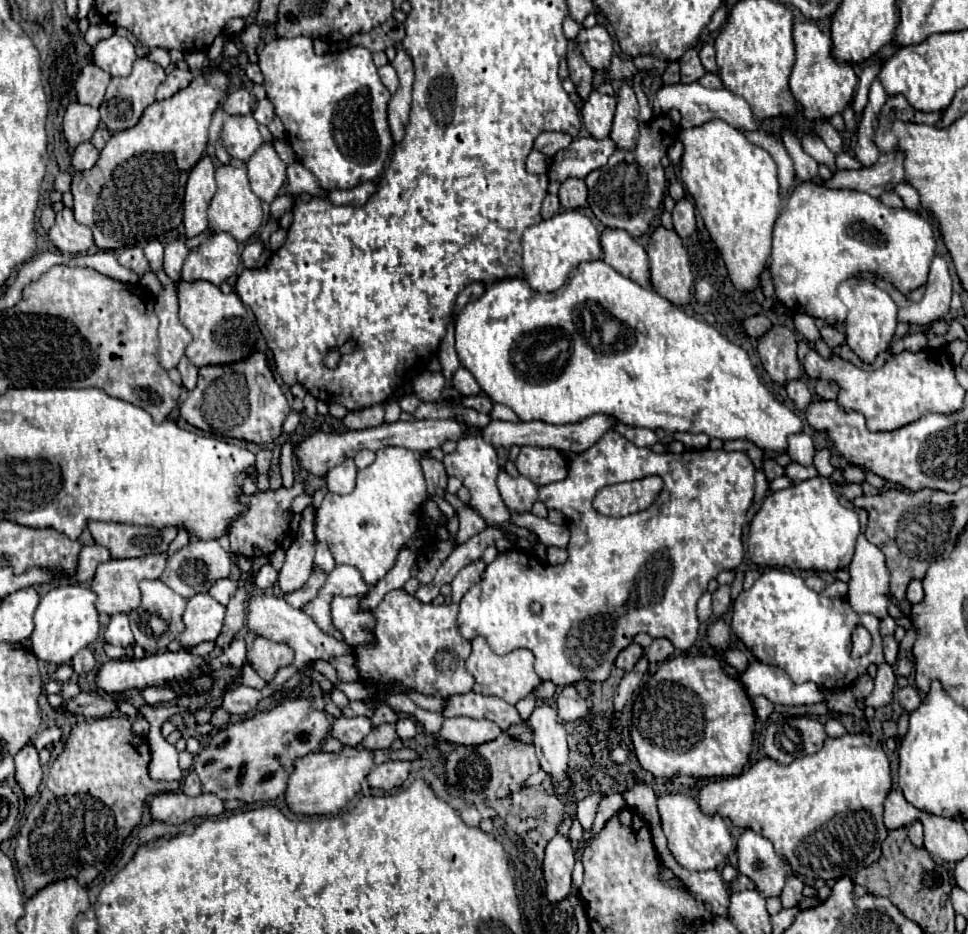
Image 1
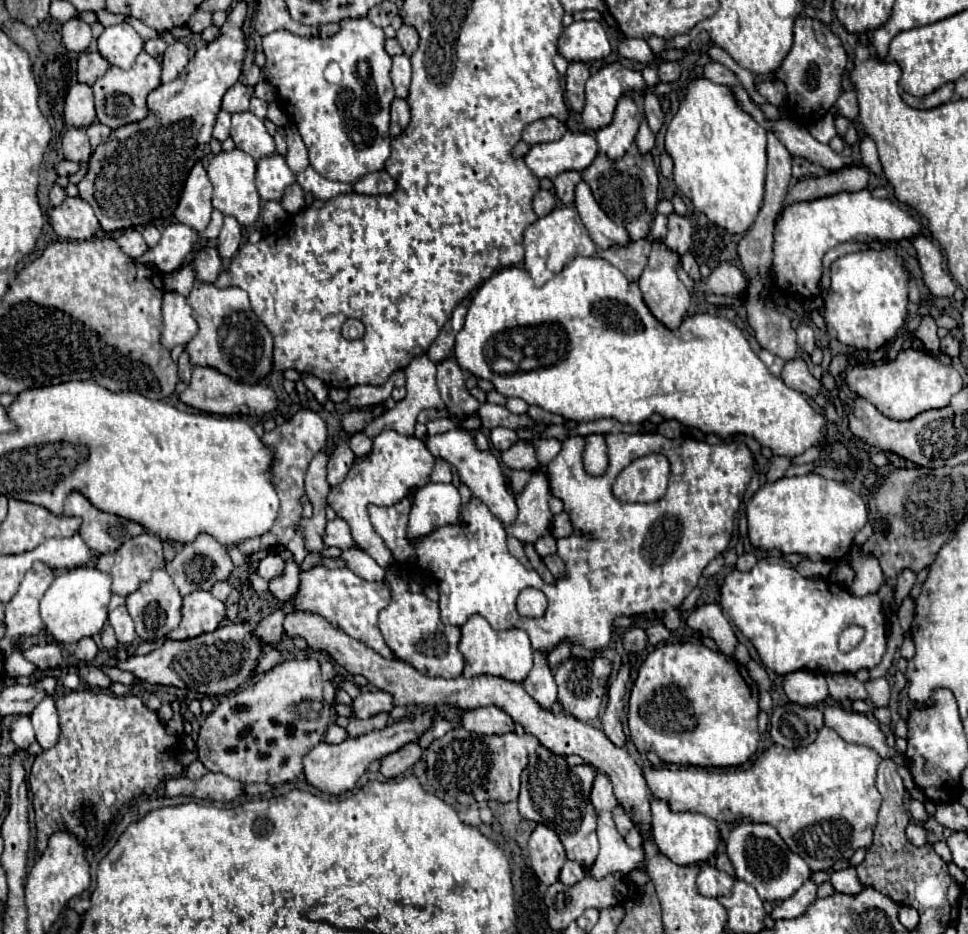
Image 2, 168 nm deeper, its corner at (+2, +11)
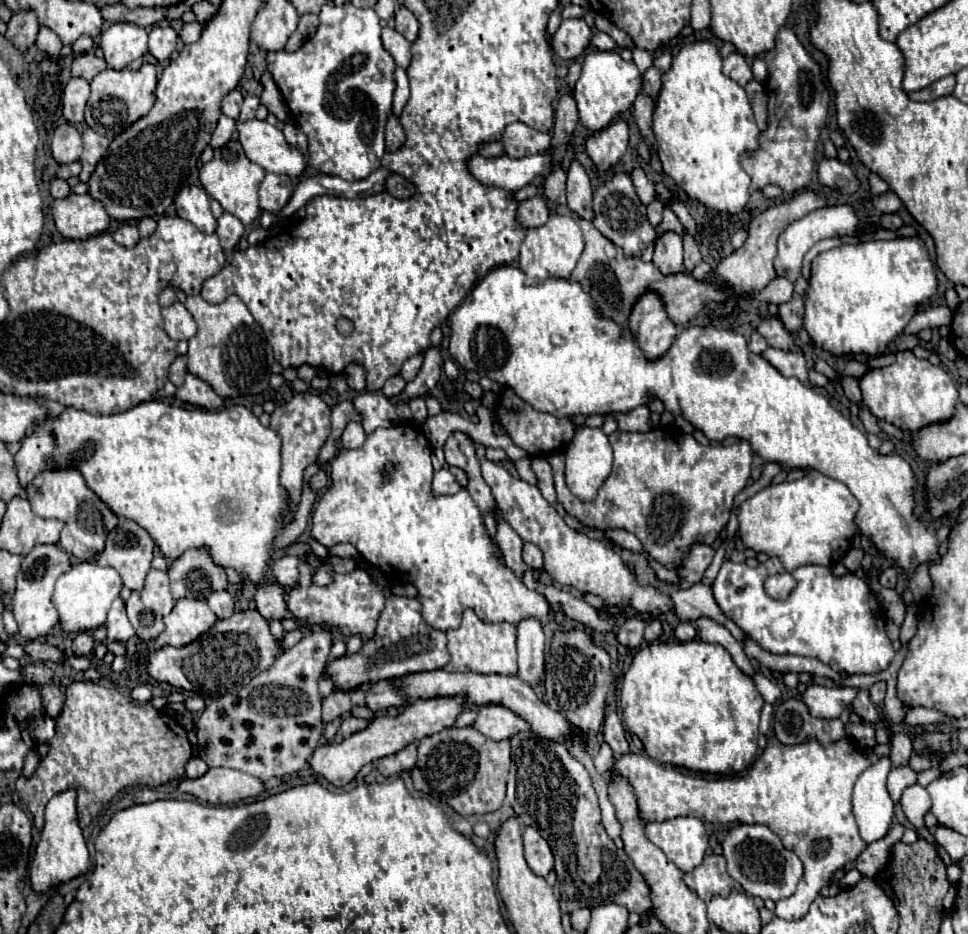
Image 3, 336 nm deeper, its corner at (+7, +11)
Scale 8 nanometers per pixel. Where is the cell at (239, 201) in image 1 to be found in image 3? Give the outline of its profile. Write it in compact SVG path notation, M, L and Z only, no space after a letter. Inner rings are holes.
M231 140L225 146L217 148L213 160L203 164L201 170L199 170L199 180L205 188L205 192L211 198L215 198L223 206L225 212L231 212L233 216L237 216L245 226L253 224L261 214L259 200L257 200L257 190L259 190L259 184L261 184L263 176L265 176L265 170L261 166L253 164L245 156L245 152L243 152L243 148L237 140Z

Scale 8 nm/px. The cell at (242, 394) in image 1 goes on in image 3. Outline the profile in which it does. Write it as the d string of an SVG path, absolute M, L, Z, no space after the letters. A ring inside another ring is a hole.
M187 374L185 376L185 384L177 390L177 398L187 402L187 404L195 404L201 406L205 410L219 410L223 408L223 398L215 394L215 390L201 378Z

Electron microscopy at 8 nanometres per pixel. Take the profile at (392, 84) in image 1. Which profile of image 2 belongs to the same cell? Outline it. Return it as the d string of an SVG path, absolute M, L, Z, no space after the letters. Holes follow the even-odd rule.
M394 56L392 62L392 82L396 88L396 96L398 98L406 98L408 96L408 88L410 88L410 76L412 76L412 66L410 66L410 58L408 56Z

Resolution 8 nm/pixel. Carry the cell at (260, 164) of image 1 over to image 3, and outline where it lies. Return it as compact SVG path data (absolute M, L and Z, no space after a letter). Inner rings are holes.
M267 172L259 186L259 204L263 210L281 212L293 194L293 180L287 174Z

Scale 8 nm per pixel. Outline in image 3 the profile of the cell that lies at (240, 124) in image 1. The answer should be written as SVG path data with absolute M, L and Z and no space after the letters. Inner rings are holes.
M237 120L235 128L247 158L259 164L265 172L299 176L305 170L303 154L287 144L277 126L261 120Z

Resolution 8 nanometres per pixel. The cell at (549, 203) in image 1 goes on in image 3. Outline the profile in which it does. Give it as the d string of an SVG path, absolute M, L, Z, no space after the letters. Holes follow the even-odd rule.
M541 196L523 200L521 208L517 210L517 220L521 220L521 224L525 224L525 228L537 228L537 226L545 224L547 218L549 218L549 208Z

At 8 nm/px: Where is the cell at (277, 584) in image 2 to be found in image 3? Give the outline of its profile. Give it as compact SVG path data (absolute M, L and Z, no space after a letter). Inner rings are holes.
M263 584L257 588L255 602L257 612L267 620L281 620L287 614L287 604L283 600L283 586L279 584Z

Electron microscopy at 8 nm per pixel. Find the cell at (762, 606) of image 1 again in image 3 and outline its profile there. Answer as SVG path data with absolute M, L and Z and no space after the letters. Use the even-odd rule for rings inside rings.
M775 556L755 568L727 560L723 562L713 582L715 602L729 620L733 620L741 630L747 632L747 636L753 642L757 642L763 650L771 654L797 654L797 656L817 658L823 664L831 666L835 672L847 672L847 674L877 674L889 666L889 662L895 656L895 650L885 634L885 614L863 578L859 578L857 574L847 574L843 578L837 578L831 574L827 566L817 566L817 564L801 566L791 572L791 576L797 582L793 592L785 600L775 600L765 592L763 584L769 576L783 572L785 568L781 560Z

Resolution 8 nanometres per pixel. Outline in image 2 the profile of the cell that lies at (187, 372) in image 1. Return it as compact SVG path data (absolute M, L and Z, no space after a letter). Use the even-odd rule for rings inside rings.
M184 352L184 354L180 356L180 360L178 360L178 376L180 376L180 380L182 380L184 384L188 384L188 382L190 382L190 374L192 374L192 364L188 362L188 354Z

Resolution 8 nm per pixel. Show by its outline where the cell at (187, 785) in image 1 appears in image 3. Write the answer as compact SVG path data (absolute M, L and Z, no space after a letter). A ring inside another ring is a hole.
M193 756L193 758L187 762L187 766L185 766L185 776L187 776L187 778L199 778L199 776L203 776L207 770L209 770L209 766L207 766L201 758Z

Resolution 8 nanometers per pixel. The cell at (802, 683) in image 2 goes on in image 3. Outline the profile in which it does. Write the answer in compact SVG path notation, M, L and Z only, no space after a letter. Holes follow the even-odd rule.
M811 684L803 692L803 702L809 708L813 716L829 716L837 718L847 704L853 702L857 696L857 688L847 686L847 688L829 688L829 686L819 686Z

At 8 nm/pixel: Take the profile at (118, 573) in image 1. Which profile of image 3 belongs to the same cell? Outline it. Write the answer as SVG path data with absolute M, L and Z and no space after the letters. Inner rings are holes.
M121 520L117 530L107 538L105 550L97 556L97 564L115 568L129 590L141 590L151 570L153 548L155 542L147 530L131 520Z

